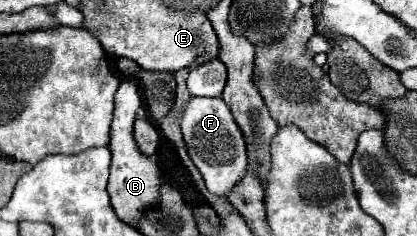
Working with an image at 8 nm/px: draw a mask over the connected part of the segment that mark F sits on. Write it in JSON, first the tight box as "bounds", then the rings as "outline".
{"bounds":[180,97,248,195],"outline":[[[190,97],[180,121],[188,155],[200,169],[206,187],[214,195],[226,195],[242,175],[246,175],[248,155],[240,127],[236,125],[228,105],[220,97]]]}

